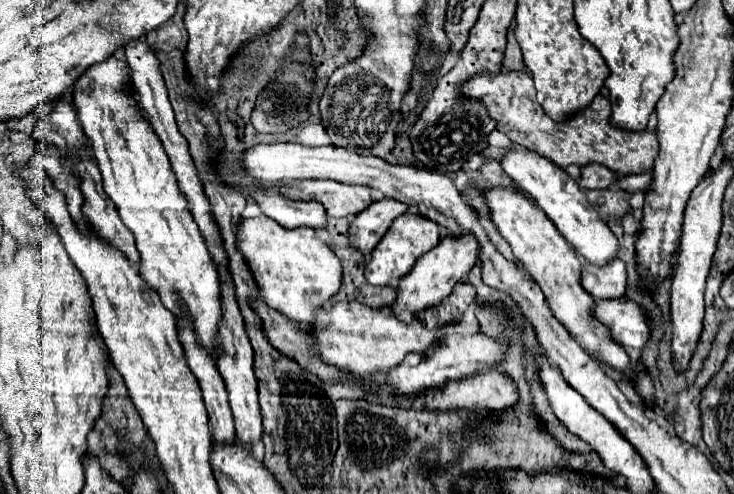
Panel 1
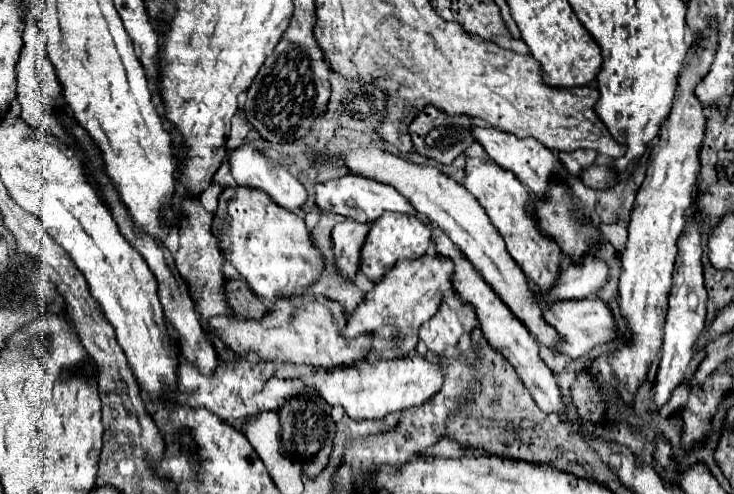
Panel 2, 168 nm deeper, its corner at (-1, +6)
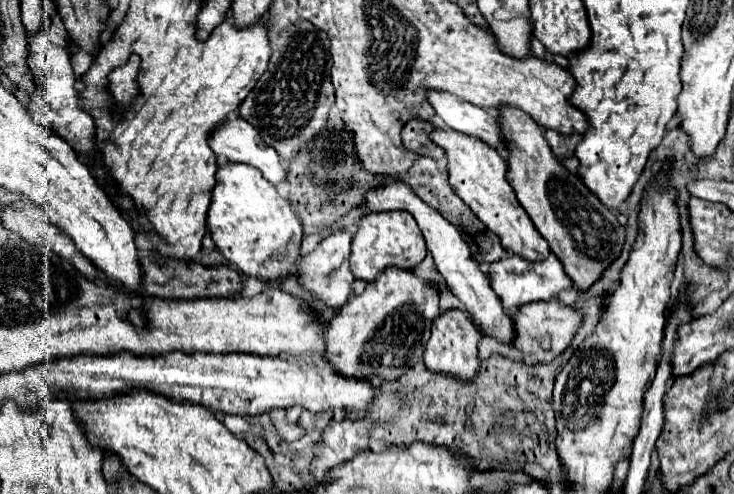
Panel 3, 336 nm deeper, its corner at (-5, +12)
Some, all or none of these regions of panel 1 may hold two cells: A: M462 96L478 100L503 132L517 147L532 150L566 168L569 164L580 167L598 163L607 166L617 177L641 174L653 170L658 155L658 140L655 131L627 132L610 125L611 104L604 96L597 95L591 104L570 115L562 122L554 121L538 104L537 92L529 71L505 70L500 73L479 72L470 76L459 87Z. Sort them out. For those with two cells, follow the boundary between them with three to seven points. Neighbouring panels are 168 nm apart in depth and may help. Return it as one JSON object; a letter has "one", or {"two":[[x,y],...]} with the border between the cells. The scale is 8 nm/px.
{"A":"one"}

